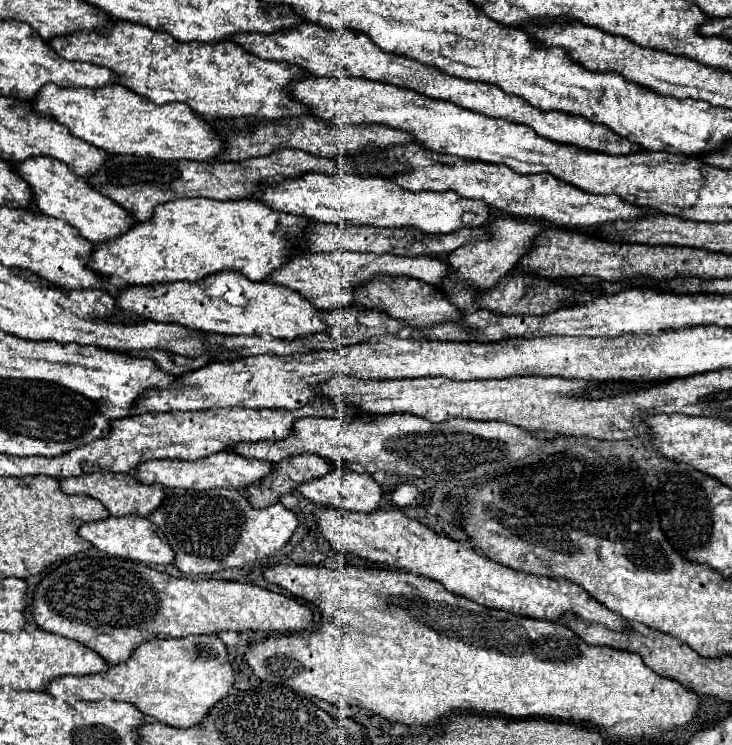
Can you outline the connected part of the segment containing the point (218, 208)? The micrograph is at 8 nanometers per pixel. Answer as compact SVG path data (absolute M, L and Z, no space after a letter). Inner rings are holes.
M174 199L158 205L150 221L134 225L116 239L96 243L88 269L106 277L112 293L122 285L200 281L226 269L238 271L250 281L262 281L288 261L302 233L306 233L306 225L308 219L278 213L254 199Z

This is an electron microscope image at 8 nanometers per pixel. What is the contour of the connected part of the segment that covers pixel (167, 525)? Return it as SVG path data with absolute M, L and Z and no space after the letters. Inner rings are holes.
M166 489L164 503L148 519L166 535L168 545L174 547L174 565L188 577L266 559L282 549L298 527L296 515L284 505L274 503L264 509L254 509L234 489L206 489L198 493L194 489Z

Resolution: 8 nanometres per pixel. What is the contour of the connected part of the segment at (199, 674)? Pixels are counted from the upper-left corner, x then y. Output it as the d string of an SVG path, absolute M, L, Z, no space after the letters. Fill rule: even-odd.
M190 635L182 639L150 639L136 647L136 651L122 663L110 665L96 675L66 675L58 677L58 683L72 695L84 701L98 701L110 697L136 705L144 715L170 727L198 725L204 715L222 697L226 697L234 685L232 667L228 663L226 645L216 635Z

